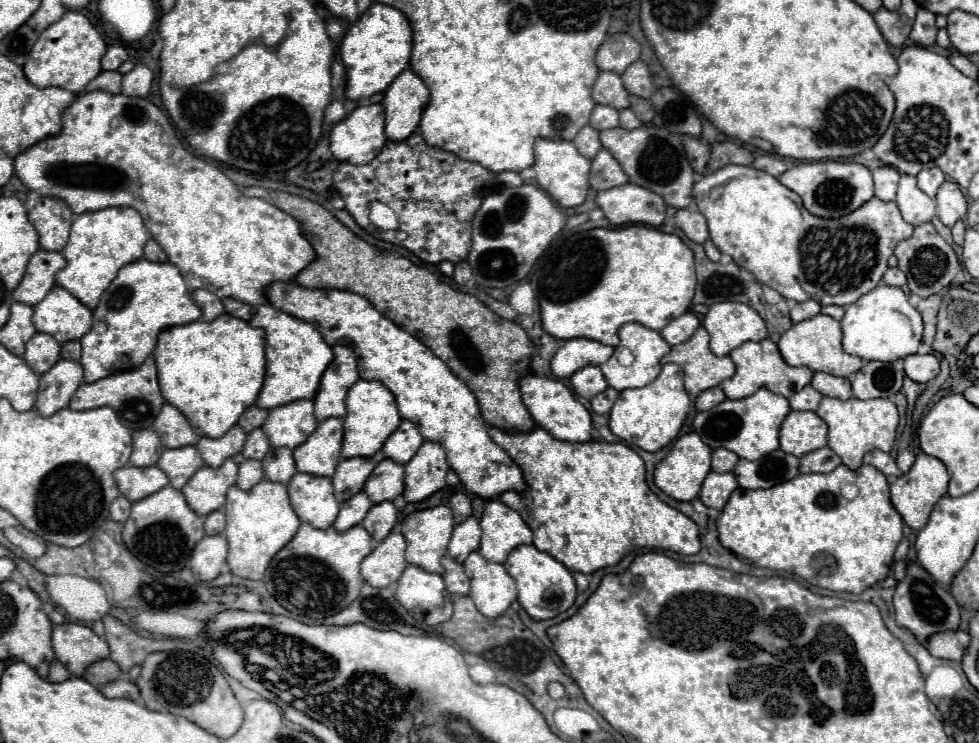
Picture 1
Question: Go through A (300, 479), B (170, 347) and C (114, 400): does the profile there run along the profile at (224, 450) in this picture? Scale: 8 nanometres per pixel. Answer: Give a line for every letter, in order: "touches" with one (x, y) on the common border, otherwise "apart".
A: apart
B: touches (217, 437)
C: apart

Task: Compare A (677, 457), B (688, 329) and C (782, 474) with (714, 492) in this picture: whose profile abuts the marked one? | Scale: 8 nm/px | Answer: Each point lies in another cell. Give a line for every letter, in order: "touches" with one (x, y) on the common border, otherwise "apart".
A: touches (702, 483)
B: apart
C: touches (736, 479)

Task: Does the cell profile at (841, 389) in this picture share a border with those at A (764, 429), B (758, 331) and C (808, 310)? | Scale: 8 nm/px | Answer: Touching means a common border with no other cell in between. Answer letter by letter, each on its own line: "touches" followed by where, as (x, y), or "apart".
A: apart
B: apart
C: apart

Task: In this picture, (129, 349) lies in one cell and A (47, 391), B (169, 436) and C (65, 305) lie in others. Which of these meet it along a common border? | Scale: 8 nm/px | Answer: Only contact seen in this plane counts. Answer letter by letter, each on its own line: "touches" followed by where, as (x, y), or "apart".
A: touches (83, 371)
B: apart
C: touches (90, 328)

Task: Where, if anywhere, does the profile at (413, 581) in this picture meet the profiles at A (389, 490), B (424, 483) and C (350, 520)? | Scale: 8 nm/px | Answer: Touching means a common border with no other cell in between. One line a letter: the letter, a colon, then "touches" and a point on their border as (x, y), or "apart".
A: apart
B: apart
C: apart

